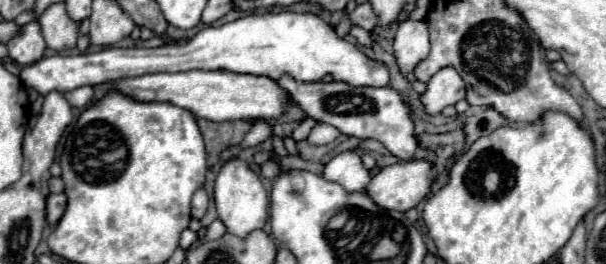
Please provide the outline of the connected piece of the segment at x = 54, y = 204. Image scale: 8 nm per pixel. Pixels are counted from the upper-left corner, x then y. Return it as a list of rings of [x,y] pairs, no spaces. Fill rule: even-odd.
[[[65,193],[49,195],[49,199],[47,199],[47,223],[57,225],[61,215],[65,213],[65,207],[67,207],[67,195]]]

